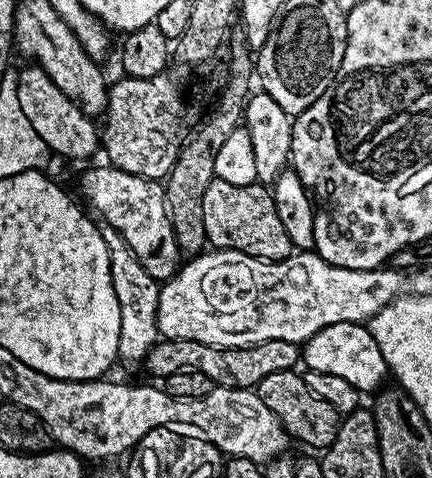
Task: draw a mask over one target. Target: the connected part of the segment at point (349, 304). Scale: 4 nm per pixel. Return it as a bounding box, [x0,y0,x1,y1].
[158,248,397,349]

